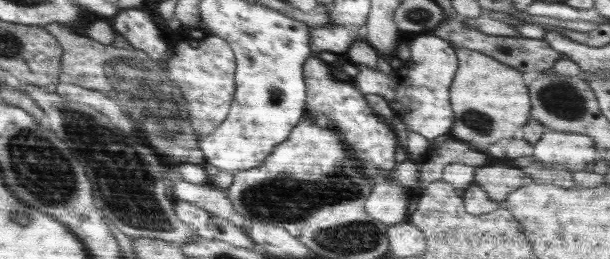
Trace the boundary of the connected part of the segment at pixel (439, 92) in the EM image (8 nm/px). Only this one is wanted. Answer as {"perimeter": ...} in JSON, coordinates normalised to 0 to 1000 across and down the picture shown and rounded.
{"perimeter":[[[700,127],[680,143],[675,162],[675,224],[661,239],[659,259],[644,266],[641,290],[631,290],[621,270],[611,270],[598,247],[590,247],[590,239],[579,243],[589,266],[589,282],[577,313],[589,340],[589,351],[597,367],[615,363],[628,375],[648,429],[649,448],[667,486],[667,502],[684,510],[684,517],[697,525],[700,541],[713,541],[716,525],[739,502],[746,456],[743,456],[743,432],[739,432],[741,402],[736,402],[738,336],[751,266],[751,212],[743,178],[733,158]]]}

